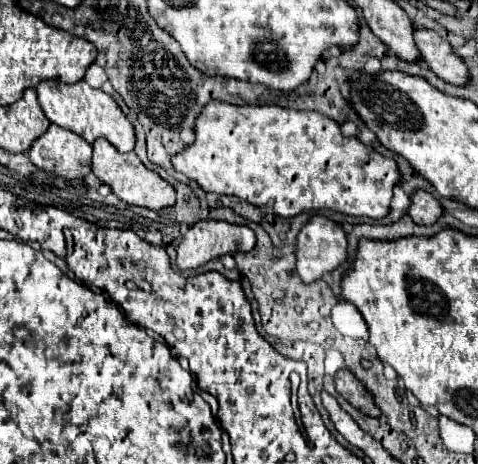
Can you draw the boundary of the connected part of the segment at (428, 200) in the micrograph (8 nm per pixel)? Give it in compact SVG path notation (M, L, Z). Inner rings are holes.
M424 190L414 192L408 214L416 224L434 224L442 216L442 212L444 210L442 210L440 202L432 194L428 194Z

